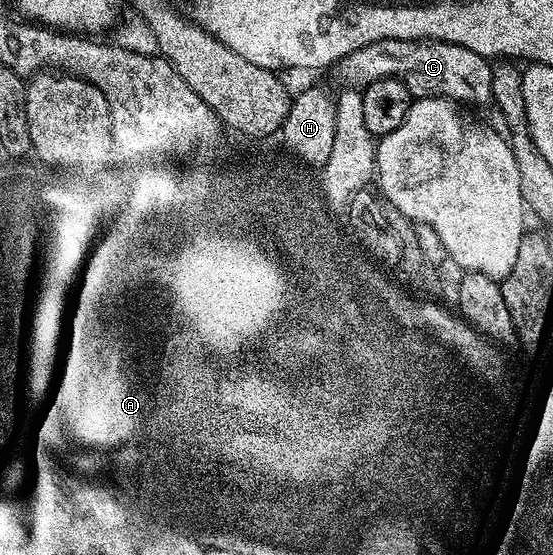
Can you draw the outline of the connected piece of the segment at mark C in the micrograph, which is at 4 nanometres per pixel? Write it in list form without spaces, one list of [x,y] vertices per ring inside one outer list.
[[[380,39],[337,60],[335,70],[346,88],[363,89],[376,79],[402,79],[413,97],[451,99],[461,105],[488,104],[493,98],[490,60],[479,53],[471,53],[471,49],[458,43],[431,39]]]

